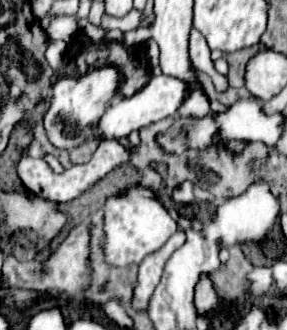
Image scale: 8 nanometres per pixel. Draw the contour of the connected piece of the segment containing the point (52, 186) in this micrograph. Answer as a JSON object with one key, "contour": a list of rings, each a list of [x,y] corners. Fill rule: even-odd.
{"contour":[[[101,142],[89,162],[77,164],[73,168],[67,168],[63,174],[55,174],[45,160],[41,160],[41,158],[29,158],[29,156],[21,158],[21,162],[17,166],[17,172],[19,172],[19,178],[21,178],[23,186],[29,192],[39,194],[41,198],[51,200],[51,202],[69,202],[69,200],[77,198],[79,194],[83,194],[97,180],[101,180],[107,172],[111,172],[113,168],[125,164],[127,160],[129,160],[129,150],[123,144],[119,144],[119,142]]]}

